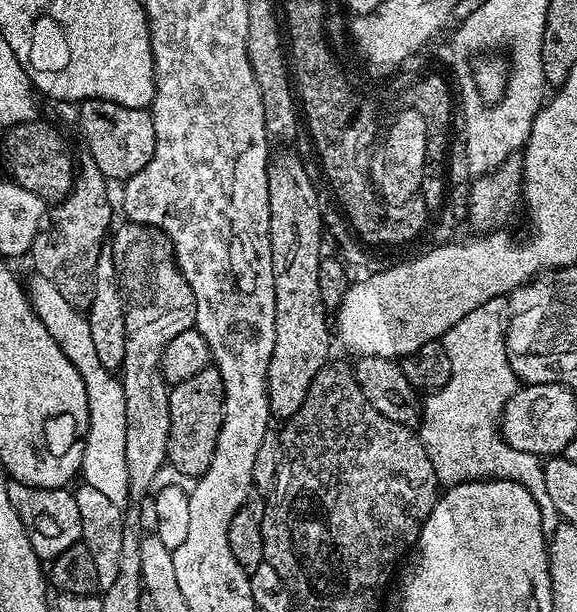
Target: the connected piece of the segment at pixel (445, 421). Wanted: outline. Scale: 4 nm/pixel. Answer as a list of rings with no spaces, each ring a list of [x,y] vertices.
[[[505,298],[490,299],[484,305],[472,309],[468,317],[460,317],[452,329],[442,336],[440,342],[446,346],[448,361],[452,361],[452,377],[444,386],[425,396],[420,407],[420,426],[416,434],[421,439],[428,453],[428,461],[432,461],[432,469],[436,469],[439,484],[453,485],[487,479],[507,479],[516,481],[532,493],[542,518],[542,532],[548,537],[556,533],[560,516],[556,505],[552,505],[552,497],[548,497],[548,489],[544,486],[544,463],[539,456],[524,453],[520,449],[512,449],[502,439],[500,416],[506,403],[516,390],[516,380],[512,373],[512,365],[506,352],[506,328],[508,326],[508,303]]]

